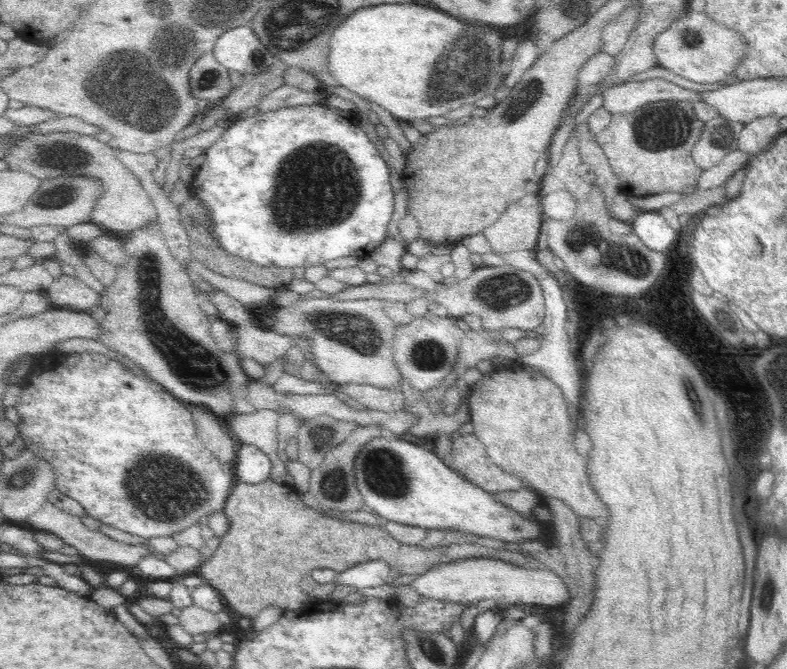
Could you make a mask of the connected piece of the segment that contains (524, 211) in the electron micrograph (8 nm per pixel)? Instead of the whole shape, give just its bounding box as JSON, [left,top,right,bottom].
[482,193,544,253]

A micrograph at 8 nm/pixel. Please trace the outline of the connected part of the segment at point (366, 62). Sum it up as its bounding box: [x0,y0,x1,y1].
[327,4,502,122]

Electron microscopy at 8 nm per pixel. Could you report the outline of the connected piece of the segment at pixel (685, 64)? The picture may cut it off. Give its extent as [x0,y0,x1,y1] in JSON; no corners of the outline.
[652,12,747,84]

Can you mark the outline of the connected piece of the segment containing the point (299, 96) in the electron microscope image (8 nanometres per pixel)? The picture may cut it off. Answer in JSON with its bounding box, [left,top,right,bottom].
[252,84,326,113]

